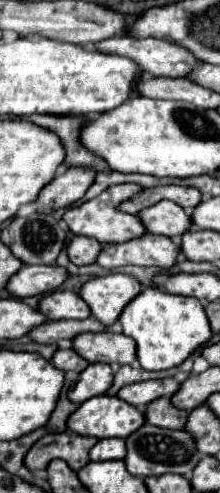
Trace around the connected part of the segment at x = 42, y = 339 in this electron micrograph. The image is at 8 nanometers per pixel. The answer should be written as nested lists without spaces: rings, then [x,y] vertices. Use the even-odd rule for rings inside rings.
[[[89,317],[85,321],[45,321],[27,335],[35,343],[57,343],[59,339],[73,339],[75,335],[85,331],[105,331],[105,329],[107,327],[103,327],[95,317]]]

